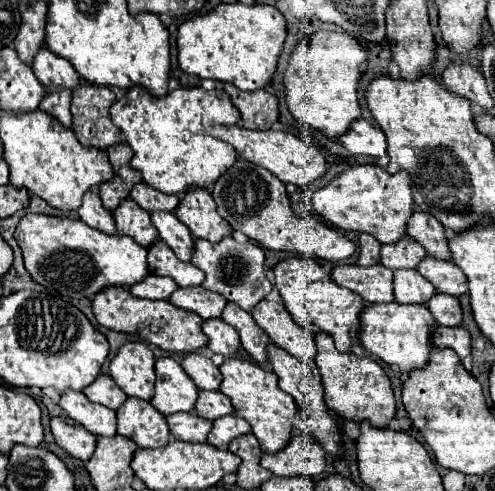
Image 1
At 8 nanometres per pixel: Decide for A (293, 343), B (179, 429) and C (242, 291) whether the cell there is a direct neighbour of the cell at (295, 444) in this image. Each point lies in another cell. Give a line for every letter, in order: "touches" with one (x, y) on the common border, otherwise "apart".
A: apart
B: apart
C: apart

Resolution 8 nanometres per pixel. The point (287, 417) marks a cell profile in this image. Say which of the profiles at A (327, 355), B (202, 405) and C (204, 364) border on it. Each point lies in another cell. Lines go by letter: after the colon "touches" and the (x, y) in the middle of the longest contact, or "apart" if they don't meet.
A: apart
B: touches (228, 398)
C: touches (222, 377)

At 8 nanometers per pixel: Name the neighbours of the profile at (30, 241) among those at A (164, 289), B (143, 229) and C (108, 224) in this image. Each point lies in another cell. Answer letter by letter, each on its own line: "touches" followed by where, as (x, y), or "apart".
A: touches (139, 282)
B: touches (133, 239)
C: touches (95, 228)

